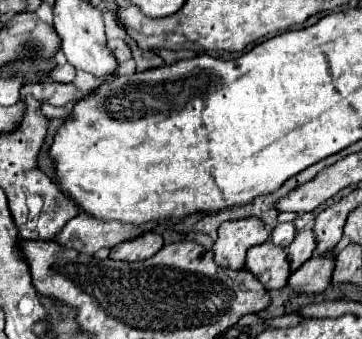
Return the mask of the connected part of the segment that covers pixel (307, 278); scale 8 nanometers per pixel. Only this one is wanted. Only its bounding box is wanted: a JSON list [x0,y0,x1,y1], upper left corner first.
[289,255,333,295]

